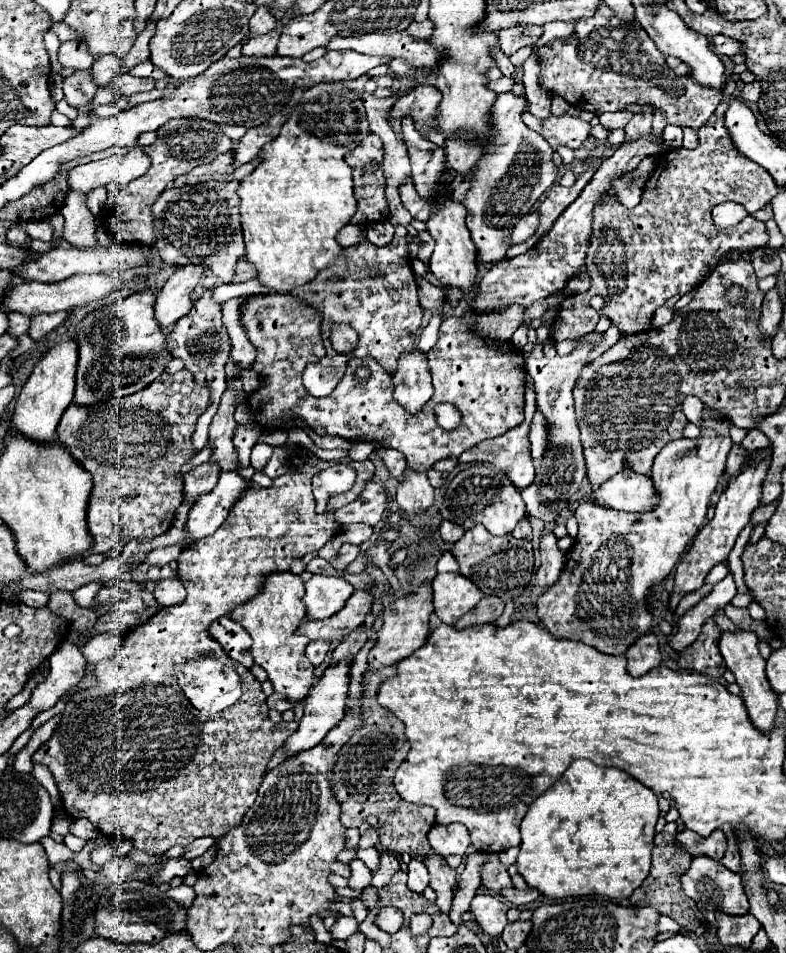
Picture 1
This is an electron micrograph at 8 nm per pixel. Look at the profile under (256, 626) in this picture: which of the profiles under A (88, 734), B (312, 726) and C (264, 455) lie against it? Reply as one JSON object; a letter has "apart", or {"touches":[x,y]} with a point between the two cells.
{"A":{"touches":[259,590]},"B":{"touches":[309,692]},"C":"apart"}

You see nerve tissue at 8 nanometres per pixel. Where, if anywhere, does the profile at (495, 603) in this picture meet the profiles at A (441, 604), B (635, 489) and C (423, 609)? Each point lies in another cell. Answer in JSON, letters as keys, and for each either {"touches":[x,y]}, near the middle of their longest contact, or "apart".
{"A":{"touches":[469,610]},"B":"apart","C":"apart"}

